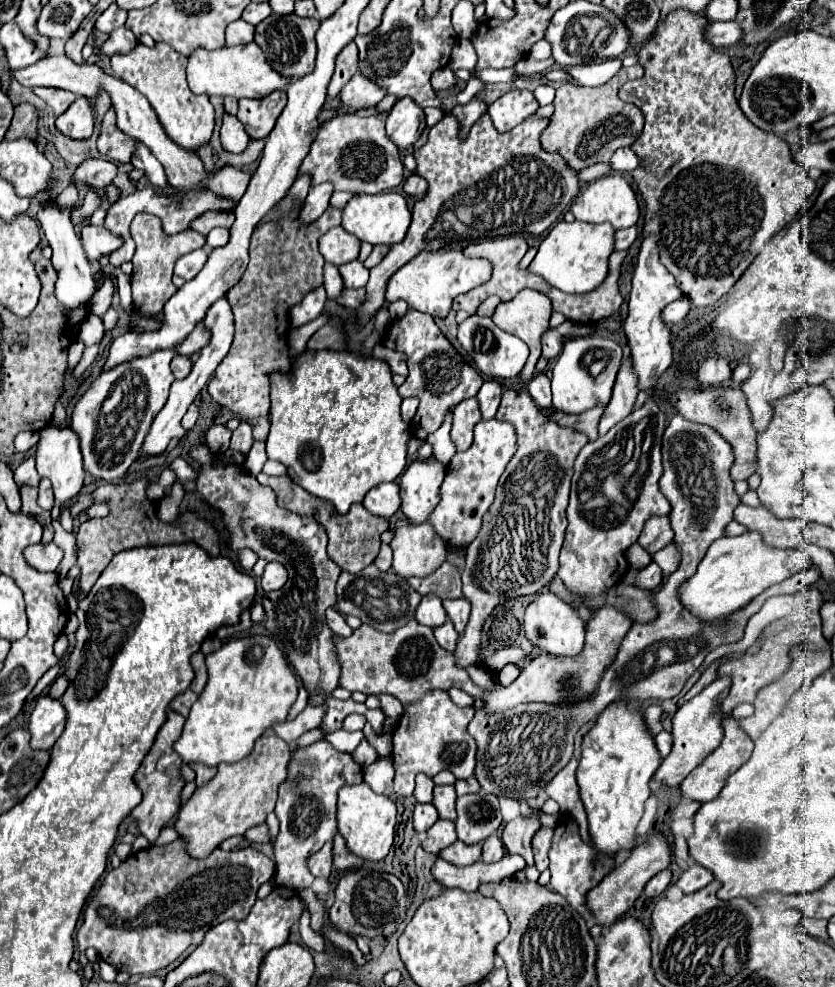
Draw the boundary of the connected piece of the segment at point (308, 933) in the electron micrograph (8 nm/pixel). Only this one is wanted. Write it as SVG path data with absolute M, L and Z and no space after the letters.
M305 907L303 909L303 915L301 915L301 921L299 921L299 931L301 931L301 939L307 947L311 949L317 949L317 951L323 951L325 949L325 941L319 933L315 933L309 925L309 909Z

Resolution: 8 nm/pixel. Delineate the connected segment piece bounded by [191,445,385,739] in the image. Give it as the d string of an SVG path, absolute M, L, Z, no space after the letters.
M197 445L191 449L191 455L201 463L205 465L203 473L199 475L197 479L197 491L201 493L201 497L215 509L219 509L223 513L223 519L225 519L225 525L229 529L229 547L231 549L245 549L245 547L251 547L253 551L259 553L259 557L265 557L269 561L281 561L287 571L289 571L289 581L287 585L281 589L281 591L275 591L275 593L267 593L263 595L261 603L265 607L265 629L267 633L277 639L277 643L281 645L289 665L293 667L293 671L297 673L297 677L303 681L303 687L307 689L307 693L321 693L325 697L323 705L327 707L325 709L325 715L323 715L323 721L321 721L321 731L323 731L323 739L327 739L329 733L341 729L343 725L343 719L351 713L361 713L369 719L369 723L373 725L375 733L383 733L383 721L385 721L385 715L381 709L367 709L363 703L355 703L355 701L339 701L333 697L333 689L337 687L339 683L339 661L337 661L337 653L335 653L335 633L329 629L327 625L327 619L325 619L325 611L329 607L335 605L335 583L337 583L337 577L341 573L341 569L329 559L327 555L327 533L323 529L323 525L319 525L315 519L311 517L301 517L289 509L283 509L277 505L277 495L271 487L267 485L261 485L245 467L241 465L235 465L235 463L229 463L229 465L221 465L221 463L213 463L217 459L217 455L213 455L207 445Z

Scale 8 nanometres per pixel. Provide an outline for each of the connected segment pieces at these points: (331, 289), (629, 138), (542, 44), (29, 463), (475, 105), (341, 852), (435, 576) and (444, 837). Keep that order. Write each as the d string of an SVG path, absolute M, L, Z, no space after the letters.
M331 263L325 265L325 283L323 283L327 297L329 299L337 299L343 293L343 279L339 275L339 269Z
M623 67L611 81L601 87L583 87L575 83L563 83L553 99L555 113L549 125L541 133L541 145L545 151L557 151L575 171L591 167L595 163L607 163L619 147L633 145L643 131L643 113L617 97L623 83L643 75L643 67Z
M545 39L537 41L537 43L531 47L531 51L529 51L529 57L531 57L531 59L535 59L535 61L543 61L543 59L548 59L551 56L551 45L549 45Z
M31 455L29 459L25 459L17 469L15 469L15 483L17 487L21 485L29 485L29 487L37 487L39 485L39 475L35 471L35 455Z
M473 99L473 101L467 103L467 105L457 105L457 107L453 107L453 117L457 117L457 121L459 121L459 125L461 125L461 133L459 133L461 139L467 137L471 125L479 119L479 115L481 115L485 109L487 109L487 105L485 105L481 99Z
M337 833L333 837L333 867L337 869L351 869L351 867L359 867L363 863L361 857L349 853L349 849L345 847L343 837Z
M443 563L441 567L437 567L437 571L433 571L429 577L409 577L407 583L419 595L433 593L439 599L461 597L461 573L449 563Z
M439 819L429 831L427 831L427 839L423 841L423 849L427 853L439 853L441 849L449 847L451 843L457 841L455 835L455 823L453 821L445 821Z

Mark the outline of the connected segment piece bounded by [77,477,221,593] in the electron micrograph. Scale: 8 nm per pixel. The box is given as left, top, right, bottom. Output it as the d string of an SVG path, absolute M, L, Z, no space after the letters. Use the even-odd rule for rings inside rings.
M139 477L131 483L105 483L99 485L91 495L95 503L103 503L109 507L109 515L103 519L89 519L79 525L77 531L77 565L81 567L79 589L87 593L97 581L99 573L111 561L111 557L123 549L131 549L135 545L165 545L165 543L183 543L195 541L203 549L207 549L213 557L221 553L221 535L215 525L207 519L201 519L195 511L181 513L173 523L165 523L159 519L157 503L147 497L149 481L147 477Z

